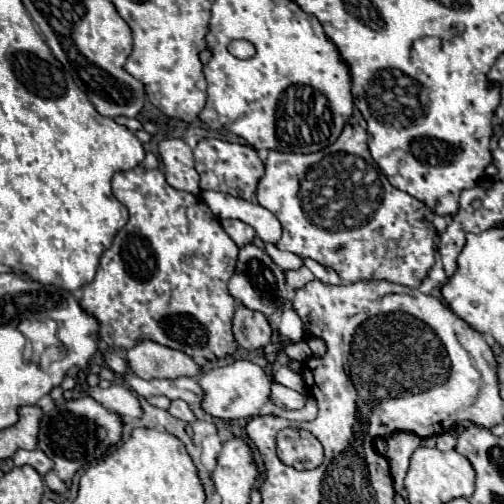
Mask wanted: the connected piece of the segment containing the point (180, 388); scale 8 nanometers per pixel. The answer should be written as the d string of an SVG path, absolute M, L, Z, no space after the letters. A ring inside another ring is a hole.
M125 373L125 383L137 391L141 397L151 395L163 395L169 399L183 399L189 405L201 407L201 387L197 387L197 379L179 377L179 379L151 379L145 381L141 377L135 377L135 373Z

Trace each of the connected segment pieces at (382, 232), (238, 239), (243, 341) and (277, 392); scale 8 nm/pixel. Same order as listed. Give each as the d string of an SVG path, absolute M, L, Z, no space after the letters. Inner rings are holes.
M347 125L339 139L317 153L279 153L269 151L265 175L257 187L257 201L269 209L283 227L283 237L277 243L281 251L291 251L301 259L311 257L317 263L333 269L345 283L359 279L385 279L407 287L419 287L435 263L435 225L425 219L425 203L405 191L395 189L381 173L367 149L367 131L359 125Z
M221 219L221 225L227 231L227 235L237 243L237 247L251 243L255 237L253 227L249 227L247 223L241 223L239 219Z
M241 303L235 307L235 317L233 317L233 335L237 343L243 349L249 351L259 351L271 341L271 327L265 315L259 311L241 307Z
M277 383L271 385L271 401L277 403L277 407L281 407L281 409L303 409L305 407L303 393L297 393L297 391L277 385Z

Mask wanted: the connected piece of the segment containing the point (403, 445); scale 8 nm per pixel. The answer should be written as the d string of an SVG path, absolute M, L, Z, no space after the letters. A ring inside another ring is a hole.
M397 431L397 433L389 435L385 441L387 441L387 461L391 467L393 485L395 485L395 491L401 493L403 479L409 469L411 453L421 445L421 437L409 433L409 431Z

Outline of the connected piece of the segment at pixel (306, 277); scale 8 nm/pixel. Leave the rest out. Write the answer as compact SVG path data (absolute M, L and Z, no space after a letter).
M303 265L301 269L289 269L289 271L285 271L285 279L287 279L287 285L289 285L289 287L299 289L299 287L303 287L305 283L313 281L313 273Z

